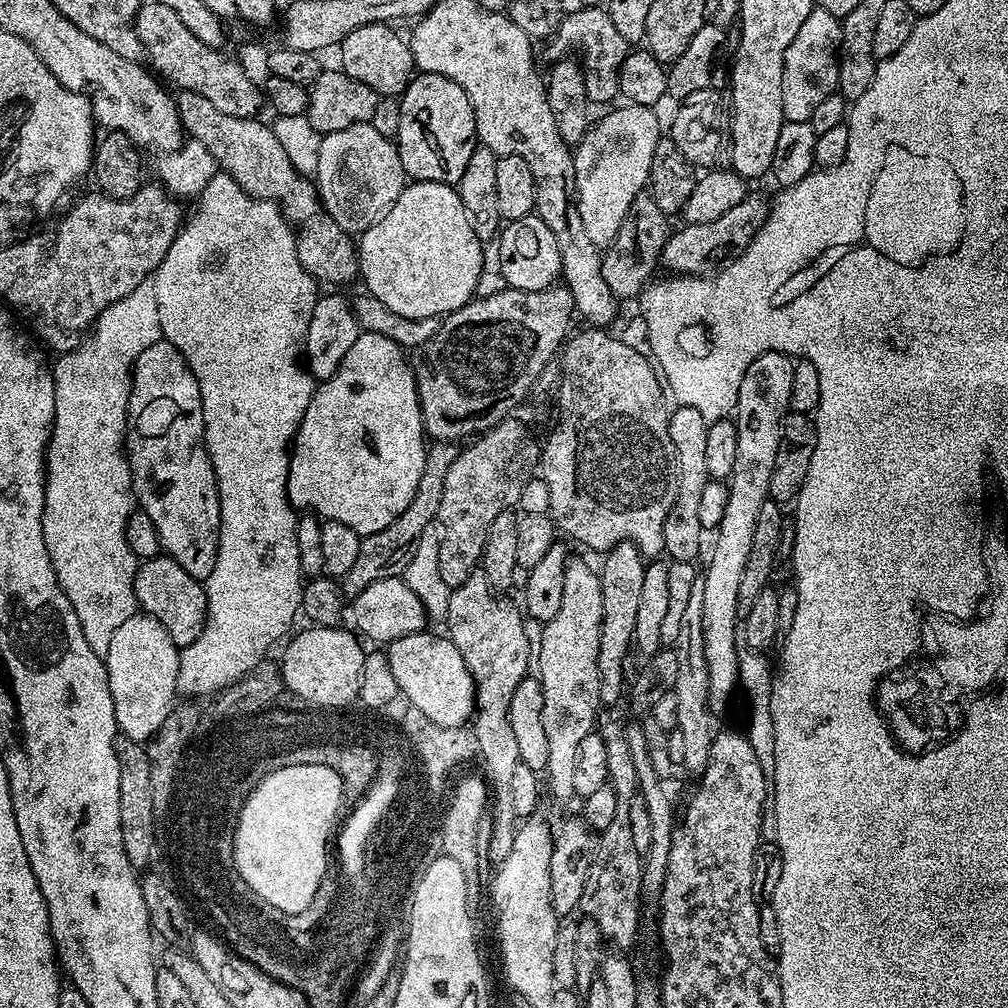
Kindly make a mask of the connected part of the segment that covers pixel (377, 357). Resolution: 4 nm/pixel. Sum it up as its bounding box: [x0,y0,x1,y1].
[288,331,428,538]

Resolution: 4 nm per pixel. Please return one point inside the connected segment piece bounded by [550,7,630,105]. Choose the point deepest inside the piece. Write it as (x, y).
(602, 50)

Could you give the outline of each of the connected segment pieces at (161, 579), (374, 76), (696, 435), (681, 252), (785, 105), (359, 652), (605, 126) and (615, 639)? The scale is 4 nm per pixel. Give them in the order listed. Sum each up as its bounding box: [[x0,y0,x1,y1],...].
[[134,554,208,648],[338,24,414,96],[664,406,710,561],[660,194,769,277],[782,7,840,122],[278,626,366,708],[574,103,662,249],[598,542,646,705]]

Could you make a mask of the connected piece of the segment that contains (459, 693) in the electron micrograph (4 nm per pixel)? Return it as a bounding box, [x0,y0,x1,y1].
[386,630,476,728]

